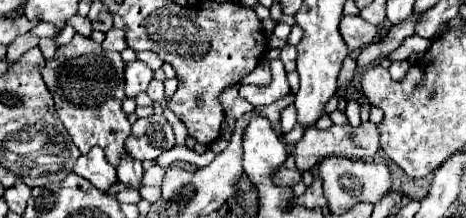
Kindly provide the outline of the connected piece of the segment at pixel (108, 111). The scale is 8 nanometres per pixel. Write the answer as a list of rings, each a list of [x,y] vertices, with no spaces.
[[[76,34],[70,44],[60,46],[56,54],[46,60],[42,78],[54,96],[54,108],[72,142],[82,154],[100,146],[108,162],[116,168],[124,152],[124,140],[130,130],[128,116],[122,110],[124,96],[124,62],[118,52],[106,52],[92,38]]]

